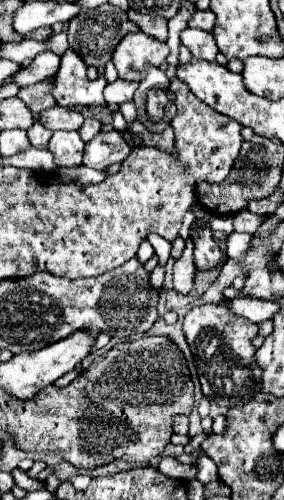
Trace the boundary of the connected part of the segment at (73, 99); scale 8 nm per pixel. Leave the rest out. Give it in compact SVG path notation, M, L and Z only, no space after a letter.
M67 50L61 66L55 74L55 82L51 94L59 106L73 108L73 106L91 106L91 104L105 104L103 88L108 84L105 75L96 80L87 78L87 66L83 60Z

